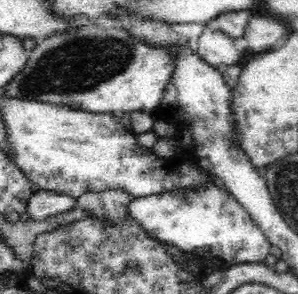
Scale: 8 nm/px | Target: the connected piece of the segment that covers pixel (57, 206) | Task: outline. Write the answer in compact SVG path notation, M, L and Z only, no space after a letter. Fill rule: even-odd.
M36 189L33 196L29 199L26 211L30 216L29 218L41 220L73 208L75 206L75 200L76 198L69 195Z

